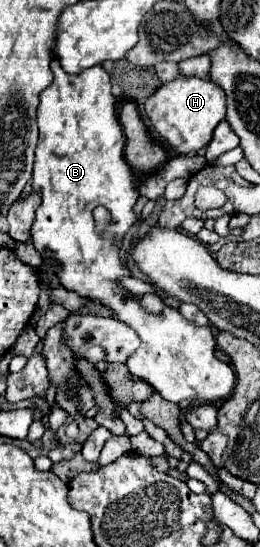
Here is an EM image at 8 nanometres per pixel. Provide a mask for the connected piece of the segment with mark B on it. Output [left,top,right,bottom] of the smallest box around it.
[32,58,236,406]

